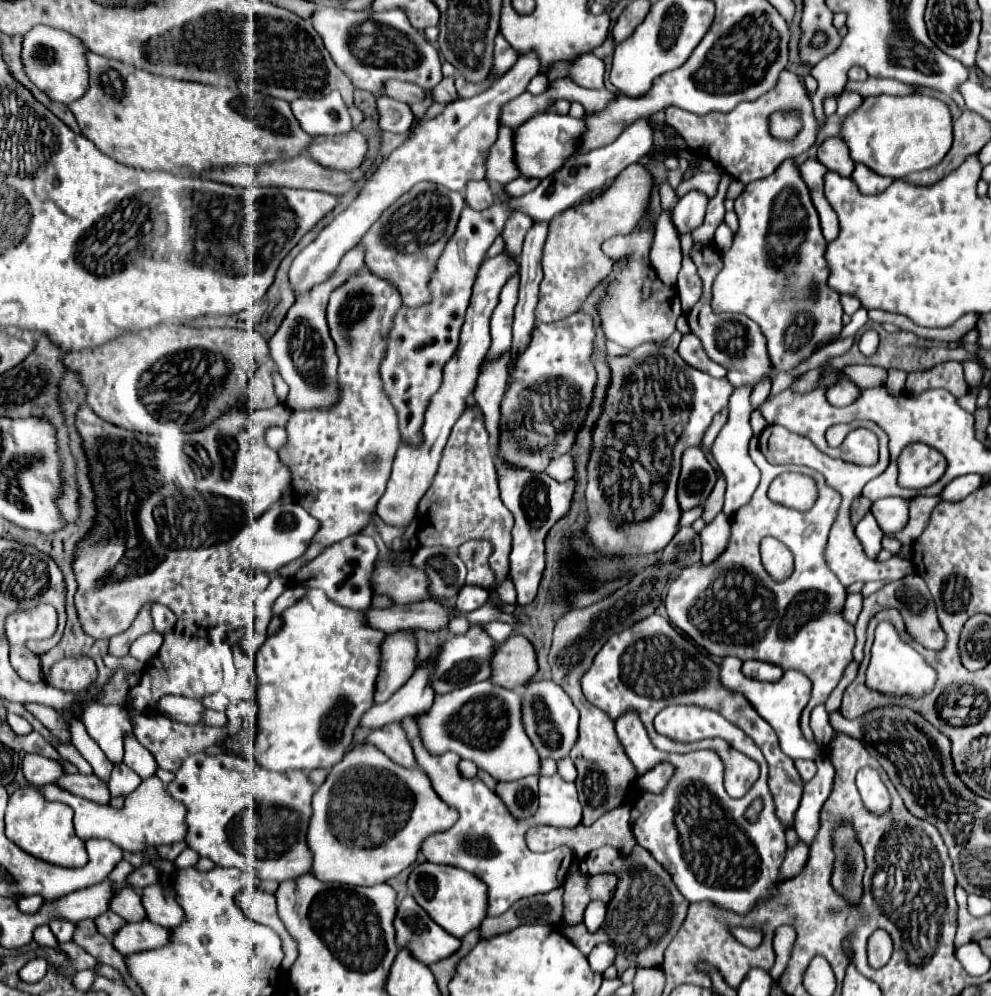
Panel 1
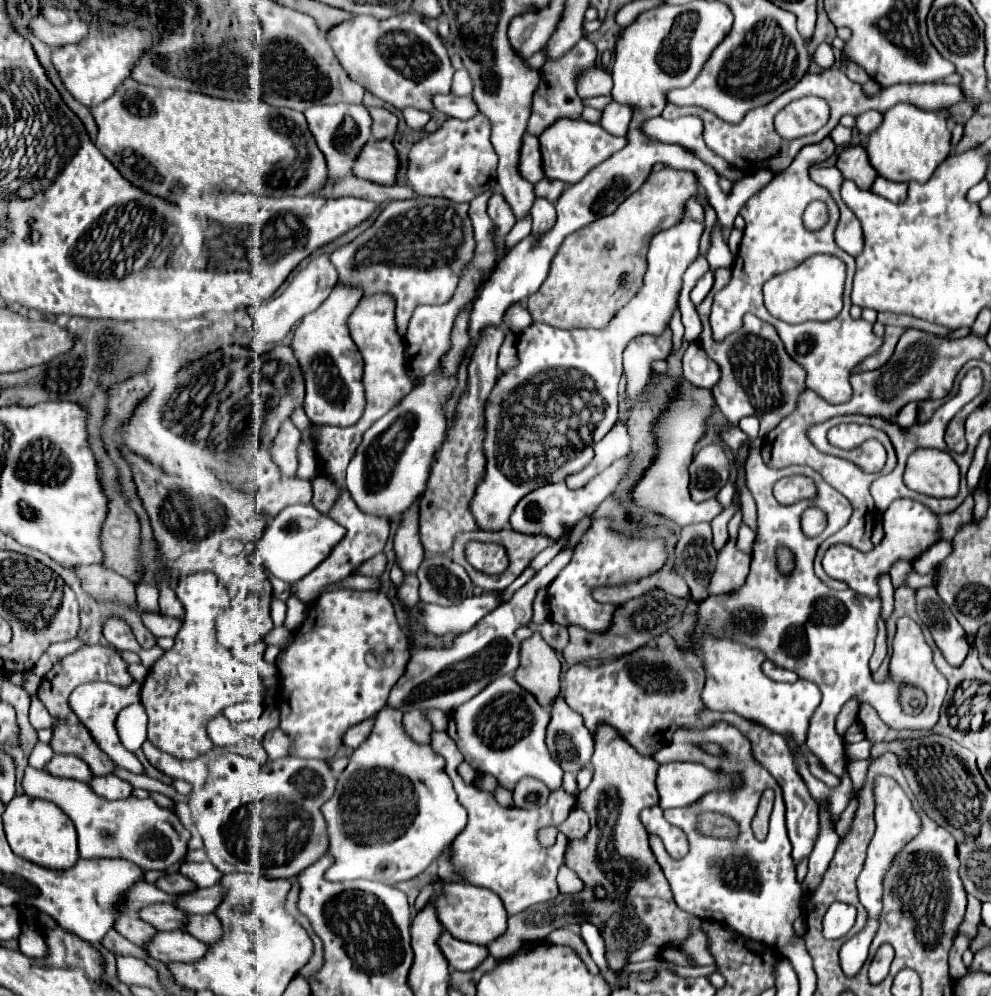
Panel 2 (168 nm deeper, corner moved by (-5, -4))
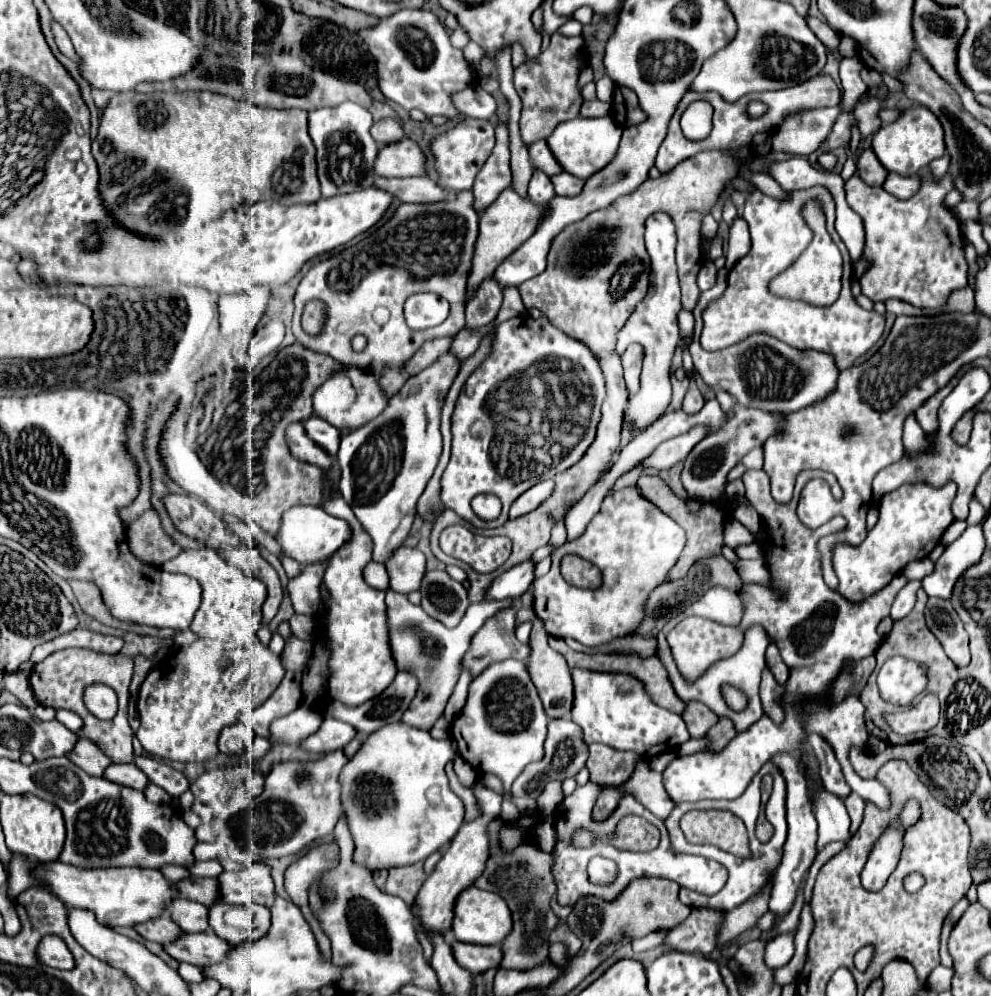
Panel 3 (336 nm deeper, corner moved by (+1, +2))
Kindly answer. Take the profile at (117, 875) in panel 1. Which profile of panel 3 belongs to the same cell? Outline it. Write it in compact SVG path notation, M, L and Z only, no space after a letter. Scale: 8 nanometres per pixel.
M167 865L161 868L161 872L171 883L179 882L179 880L190 877L189 870L185 867L183 868L182 866Z

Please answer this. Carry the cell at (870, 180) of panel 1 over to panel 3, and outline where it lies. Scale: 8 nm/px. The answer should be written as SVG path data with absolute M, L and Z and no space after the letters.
M889 172L887 178L885 178L885 182L883 182L883 190L889 192L889 194L893 194L899 200L911 198L917 188L919 188L919 178L917 176L905 178L905 176L899 176L899 174Z

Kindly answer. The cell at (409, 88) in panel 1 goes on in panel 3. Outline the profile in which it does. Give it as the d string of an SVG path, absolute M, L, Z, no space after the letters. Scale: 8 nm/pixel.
M467 86L459 94L453 94L451 100L453 100L453 106L459 110L461 116L485 118L485 120L493 120L495 118L497 102L489 92L485 92L479 86L475 86L475 88Z

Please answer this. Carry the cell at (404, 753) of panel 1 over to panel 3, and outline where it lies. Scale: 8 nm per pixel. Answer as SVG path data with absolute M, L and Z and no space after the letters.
M387 590L387 618L389 618L389 634L391 634L391 650L395 652L395 662L399 670L413 670L419 678L417 696L411 700L409 708L403 714L403 722L409 726L431 730L437 722L439 714L443 714L443 706L451 696L457 678L461 674L461 658L467 652L467 642L475 630L503 606L517 604L519 600L503 600L503 602L479 602L469 604L465 616L461 618L459 626L447 628L443 622L431 618L421 606L415 606L407 600L405 594L397 594Z

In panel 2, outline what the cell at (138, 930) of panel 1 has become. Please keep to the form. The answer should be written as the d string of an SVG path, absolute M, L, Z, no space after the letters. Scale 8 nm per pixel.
M159 932L147 946L147 952L169 964L169 962L197 962L209 950L209 944L193 938L189 932Z

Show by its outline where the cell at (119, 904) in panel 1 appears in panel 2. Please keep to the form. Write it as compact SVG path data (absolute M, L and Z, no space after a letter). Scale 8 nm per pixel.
M161 902L161 904L151 904L139 910L139 916L153 924L157 930L177 930L183 928L185 924L185 910L177 908L177 904L173 902Z

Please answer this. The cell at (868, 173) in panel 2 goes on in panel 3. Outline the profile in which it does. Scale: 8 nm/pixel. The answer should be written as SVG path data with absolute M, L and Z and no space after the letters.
M863 150L857 160L857 176L865 182L865 184L871 184L871 186L881 186L885 182L885 176L887 176L887 170L881 166L881 162L875 158L873 150Z

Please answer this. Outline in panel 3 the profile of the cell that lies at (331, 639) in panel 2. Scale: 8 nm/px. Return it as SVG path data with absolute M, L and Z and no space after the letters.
M331 466L323 470L323 504L321 508L337 518L343 518L351 526L351 538L329 558L329 566L323 578L323 586L329 592L329 610L323 620L317 620L317 634L329 648L329 676L325 694L329 700L337 700L347 708L355 708L375 696L379 696L395 678L397 666L389 646L387 606L385 592L365 584L361 572L371 560L373 542L355 518L353 510L343 502L339 492L341 470Z

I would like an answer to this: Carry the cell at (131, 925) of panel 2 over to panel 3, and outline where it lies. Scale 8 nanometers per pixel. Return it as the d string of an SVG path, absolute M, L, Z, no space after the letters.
M167 914L159 916L159 918L153 918L153 920L149 920L149 922L135 924L135 930L137 930L143 938L153 940L153 942L159 942L159 944L167 944L167 942L175 940L175 938L181 934L179 926L177 926Z

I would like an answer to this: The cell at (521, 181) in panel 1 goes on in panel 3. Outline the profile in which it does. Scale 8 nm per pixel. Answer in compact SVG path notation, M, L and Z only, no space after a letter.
M567 172L551 176L551 182L553 182L557 196L575 196L575 194L579 194L579 188L583 188L583 180L575 178Z

